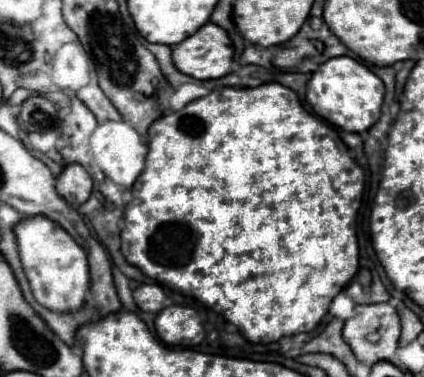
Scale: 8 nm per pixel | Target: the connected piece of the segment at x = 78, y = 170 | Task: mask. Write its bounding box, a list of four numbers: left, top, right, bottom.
[56,165,92,207]

